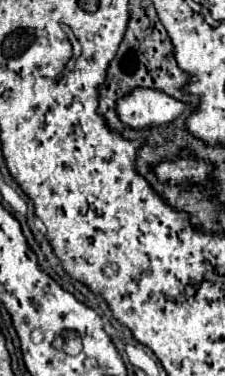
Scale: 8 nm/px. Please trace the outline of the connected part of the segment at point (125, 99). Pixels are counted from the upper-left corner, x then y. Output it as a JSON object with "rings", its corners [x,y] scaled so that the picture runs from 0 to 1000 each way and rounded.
{"rings":[[[600,231],[511,274],[529,322],[600,348],[751,332],[813,301],[813,290],[813,269],[787,269],[724,242],[653,231]]]}

